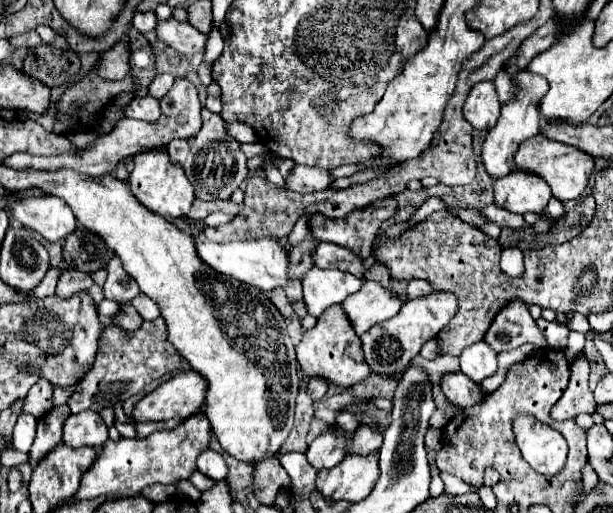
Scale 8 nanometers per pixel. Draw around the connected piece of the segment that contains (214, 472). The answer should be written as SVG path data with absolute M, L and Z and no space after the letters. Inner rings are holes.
M211 448L203 450L197 456L197 470L203 472L205 476L213 478L213 480L225 480L227 478L227 464L223 460L223 456Z

